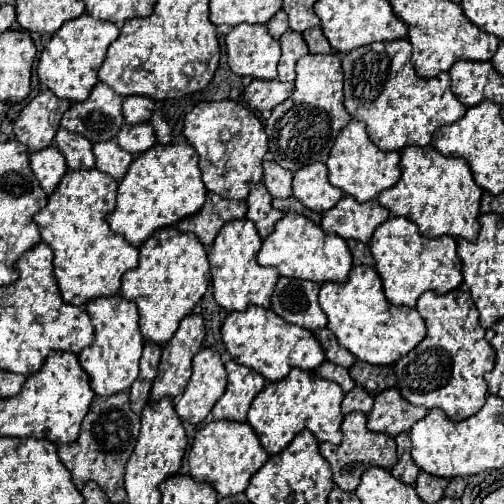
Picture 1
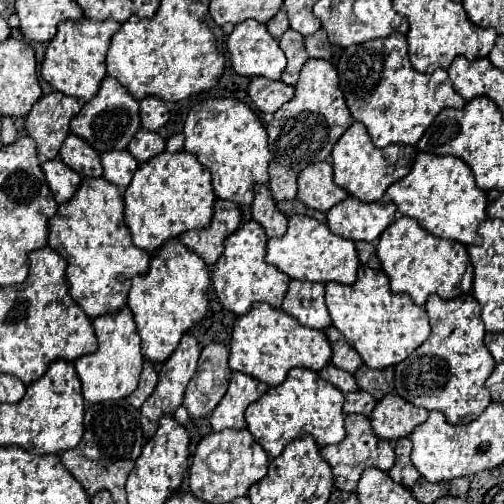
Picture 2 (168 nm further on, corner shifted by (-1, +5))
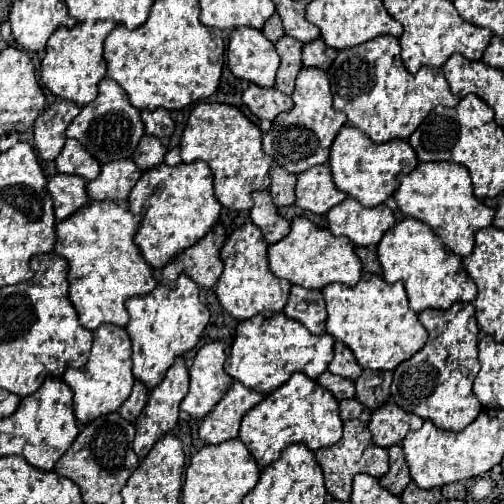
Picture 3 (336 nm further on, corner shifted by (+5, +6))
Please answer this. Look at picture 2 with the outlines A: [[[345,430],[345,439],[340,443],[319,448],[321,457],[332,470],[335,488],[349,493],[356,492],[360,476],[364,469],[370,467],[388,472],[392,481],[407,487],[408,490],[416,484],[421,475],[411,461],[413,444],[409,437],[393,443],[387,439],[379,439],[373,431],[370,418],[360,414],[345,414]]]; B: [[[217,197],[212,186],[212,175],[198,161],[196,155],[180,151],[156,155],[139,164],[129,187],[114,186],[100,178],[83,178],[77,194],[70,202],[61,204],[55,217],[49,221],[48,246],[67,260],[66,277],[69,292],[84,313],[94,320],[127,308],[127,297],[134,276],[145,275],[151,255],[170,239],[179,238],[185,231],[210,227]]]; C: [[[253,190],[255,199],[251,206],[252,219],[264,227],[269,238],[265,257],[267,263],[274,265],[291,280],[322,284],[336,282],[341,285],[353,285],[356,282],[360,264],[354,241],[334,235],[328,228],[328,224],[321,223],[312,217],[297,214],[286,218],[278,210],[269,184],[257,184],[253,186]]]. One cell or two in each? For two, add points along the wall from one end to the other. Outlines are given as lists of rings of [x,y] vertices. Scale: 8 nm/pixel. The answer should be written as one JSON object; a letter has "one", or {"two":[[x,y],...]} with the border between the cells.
{"A":{"two":[[392,443],[394,461],[388,471]]},"B":{"two":[[124,189],[122,196],[125,225],[130,232],[131,240],[150,256]]},"C":{"two":[[288,218],[287,227],[283,234],[278,237],[269,238]]}}

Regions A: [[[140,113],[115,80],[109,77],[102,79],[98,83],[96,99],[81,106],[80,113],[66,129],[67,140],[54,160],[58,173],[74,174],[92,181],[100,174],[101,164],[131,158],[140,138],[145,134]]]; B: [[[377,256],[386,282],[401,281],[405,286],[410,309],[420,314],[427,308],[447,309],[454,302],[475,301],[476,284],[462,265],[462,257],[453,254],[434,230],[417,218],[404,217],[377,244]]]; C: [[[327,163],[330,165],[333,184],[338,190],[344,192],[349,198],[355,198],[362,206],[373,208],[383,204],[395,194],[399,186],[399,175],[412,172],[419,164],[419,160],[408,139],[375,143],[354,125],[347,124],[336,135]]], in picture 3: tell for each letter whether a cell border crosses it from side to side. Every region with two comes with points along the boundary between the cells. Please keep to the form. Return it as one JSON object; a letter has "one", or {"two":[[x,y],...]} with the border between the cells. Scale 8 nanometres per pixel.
{"A":{"two":[[67,138],[74,138],[101,163]]},"B":"one","C":"one"}

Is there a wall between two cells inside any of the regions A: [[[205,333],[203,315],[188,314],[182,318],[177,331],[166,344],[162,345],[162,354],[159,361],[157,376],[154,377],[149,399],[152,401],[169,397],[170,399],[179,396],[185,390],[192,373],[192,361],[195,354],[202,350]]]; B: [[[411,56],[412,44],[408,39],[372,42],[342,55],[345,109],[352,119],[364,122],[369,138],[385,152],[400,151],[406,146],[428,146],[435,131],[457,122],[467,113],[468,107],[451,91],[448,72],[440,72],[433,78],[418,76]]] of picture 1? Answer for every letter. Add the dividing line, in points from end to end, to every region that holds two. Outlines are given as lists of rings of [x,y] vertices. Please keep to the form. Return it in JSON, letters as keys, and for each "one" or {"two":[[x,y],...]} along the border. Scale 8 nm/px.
{"A":"one","B":"one"}

